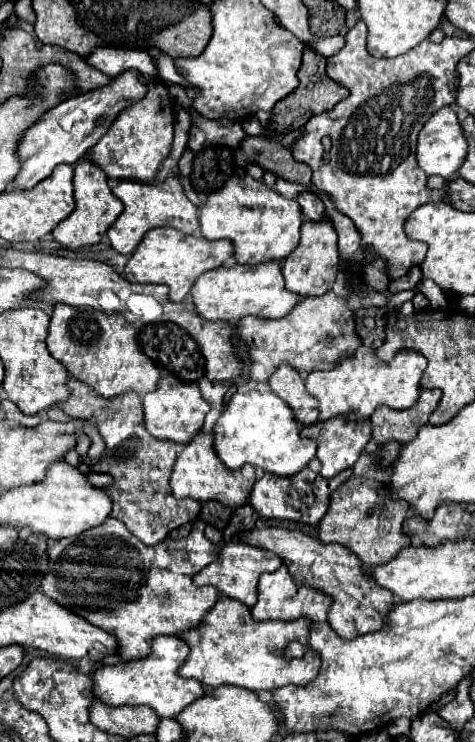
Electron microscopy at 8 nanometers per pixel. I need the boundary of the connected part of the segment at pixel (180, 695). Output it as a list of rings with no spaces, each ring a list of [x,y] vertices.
[[[177,635],[155,637],[151,655],[139,661],[125,661],[119,665],[105,665],[91,675],[93,693],[107,705],[147,705],[159,717],[175,719],[187,705],[201,699],[205,689],[199,681],[185,679],[179,675],[181,663],[189,655],[189,645]]]

